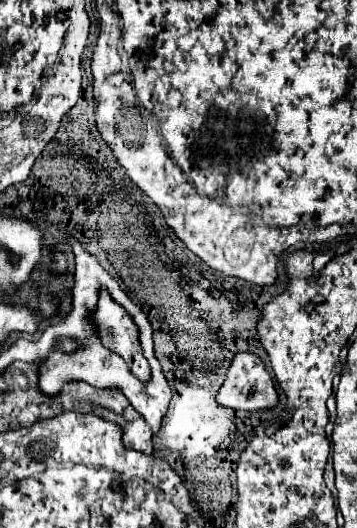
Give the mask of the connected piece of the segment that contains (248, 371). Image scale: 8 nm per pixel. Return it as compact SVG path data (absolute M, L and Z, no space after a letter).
M236 352L216 400L228 408L254 412L276 406L278 392L270 372L256 354Z

